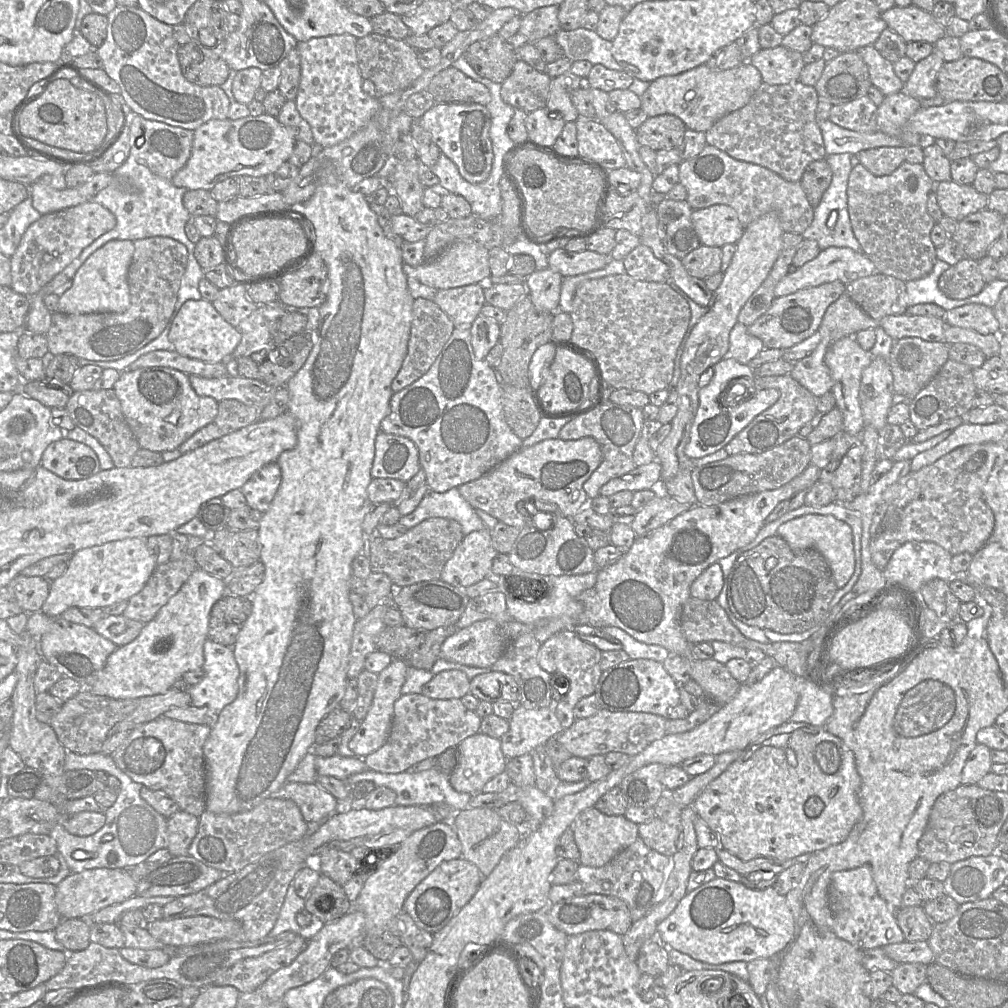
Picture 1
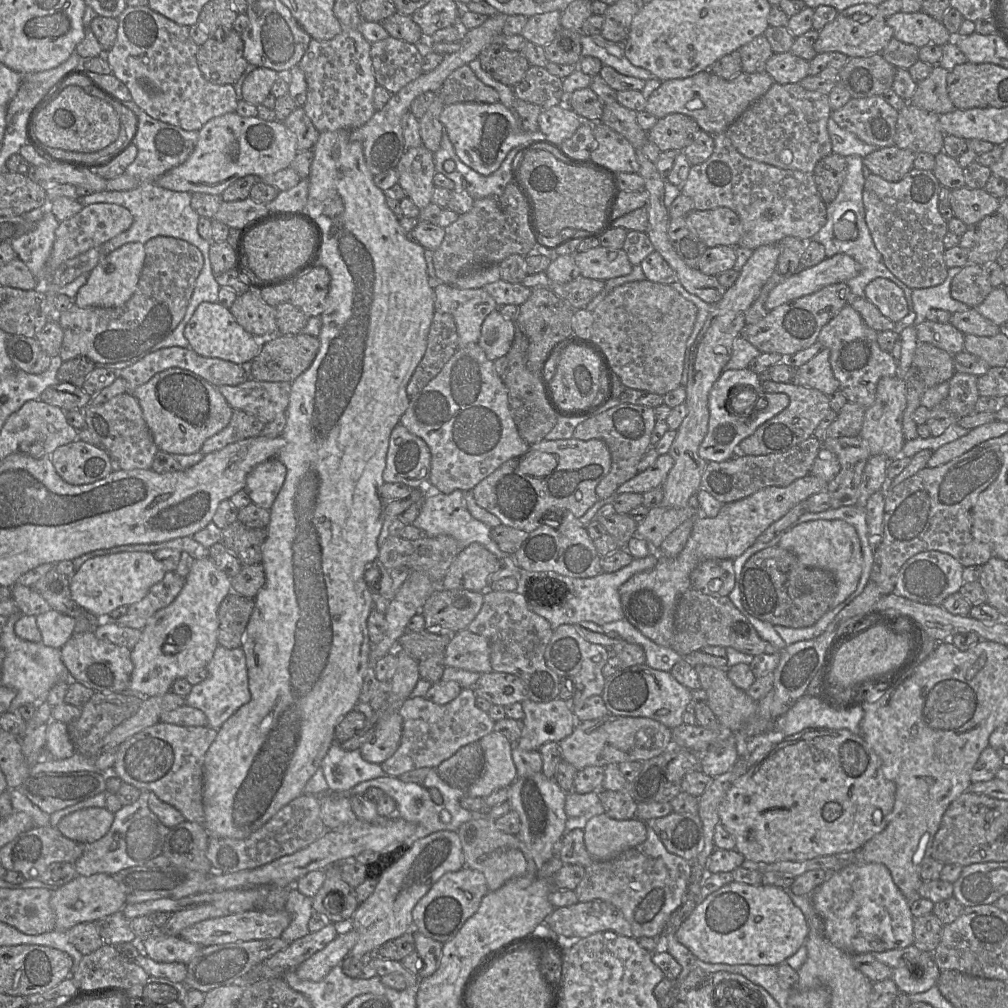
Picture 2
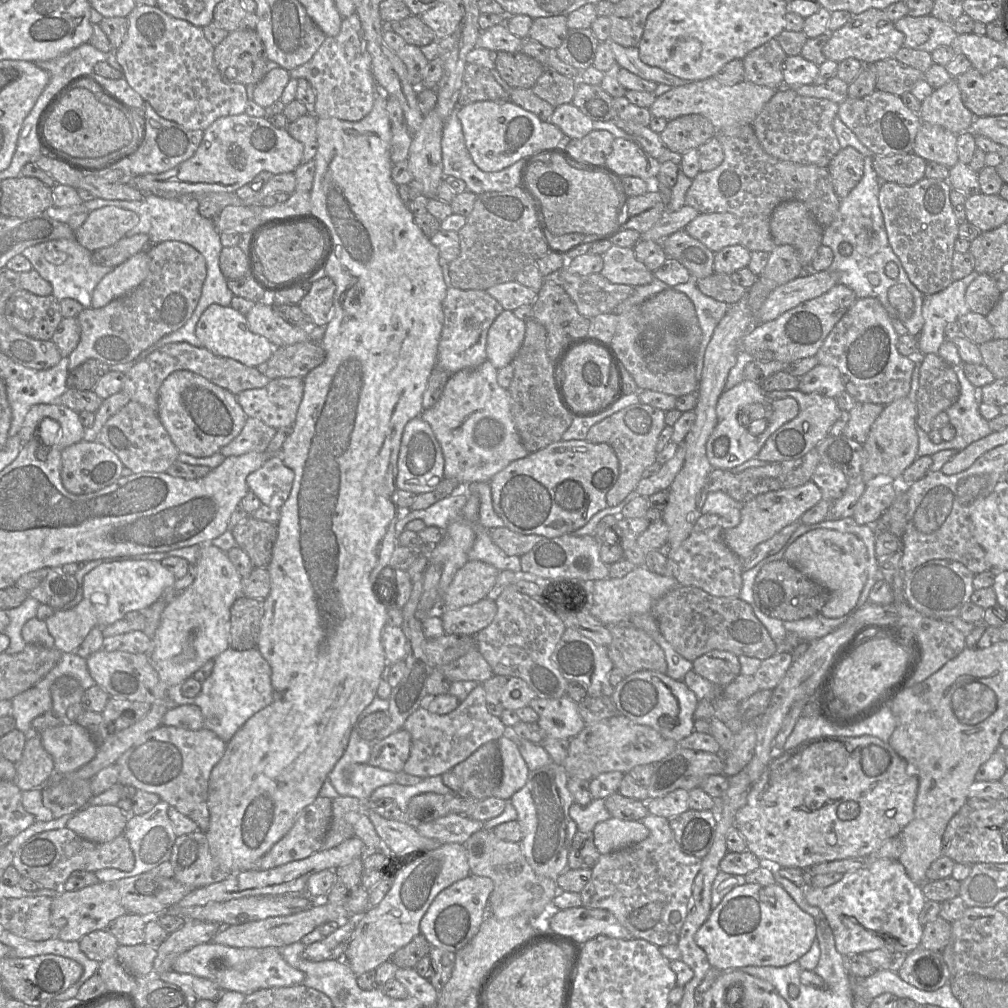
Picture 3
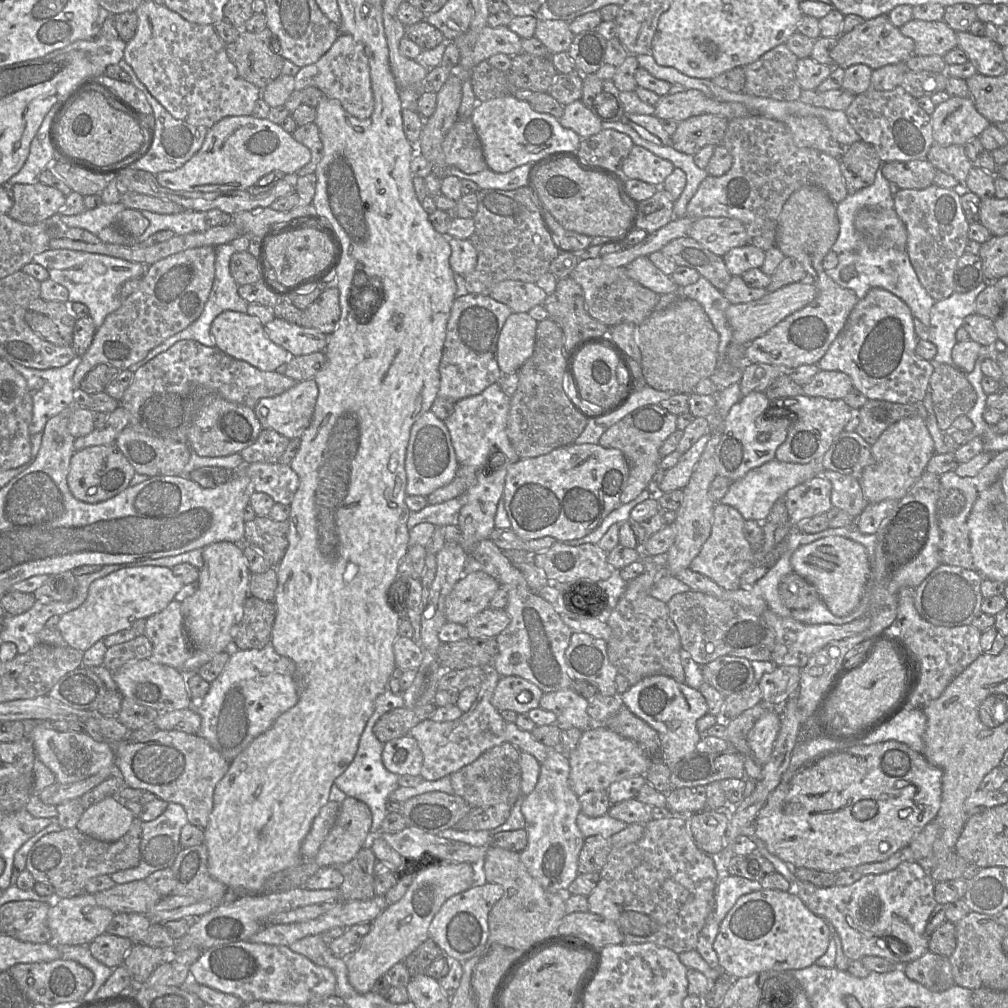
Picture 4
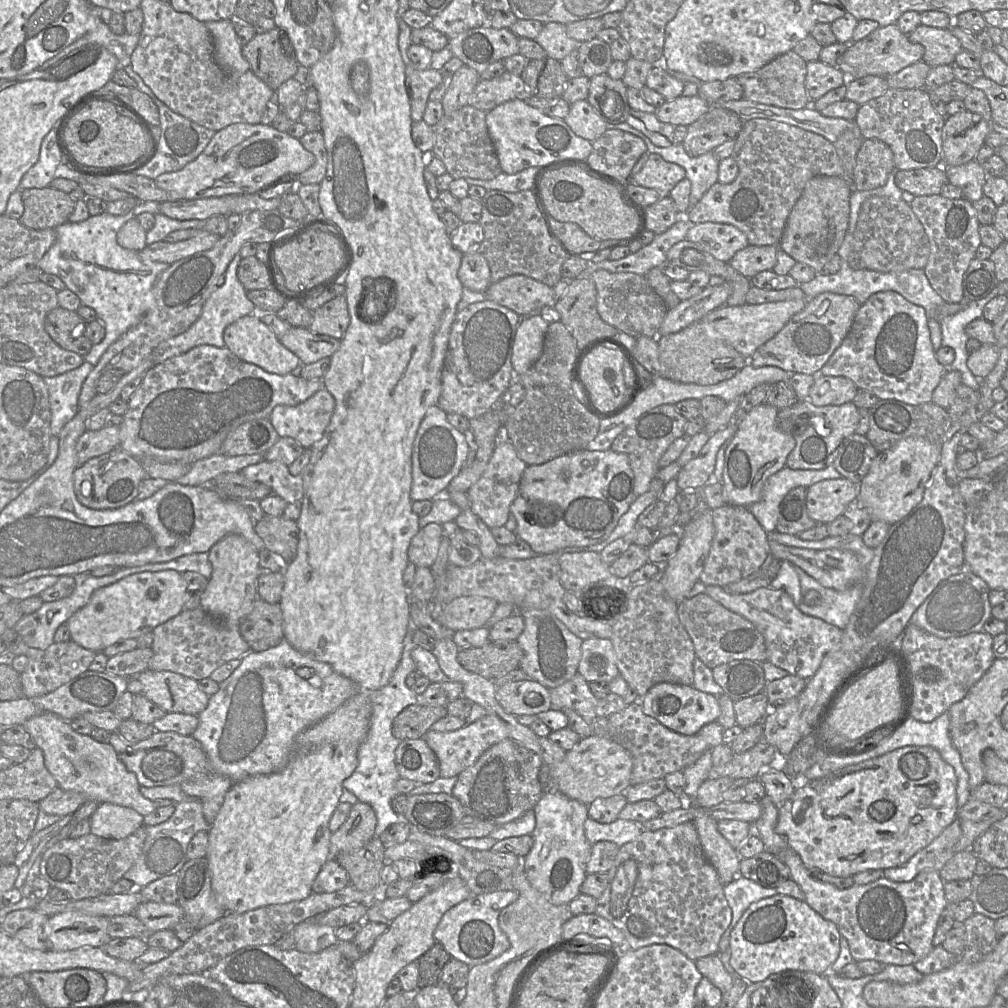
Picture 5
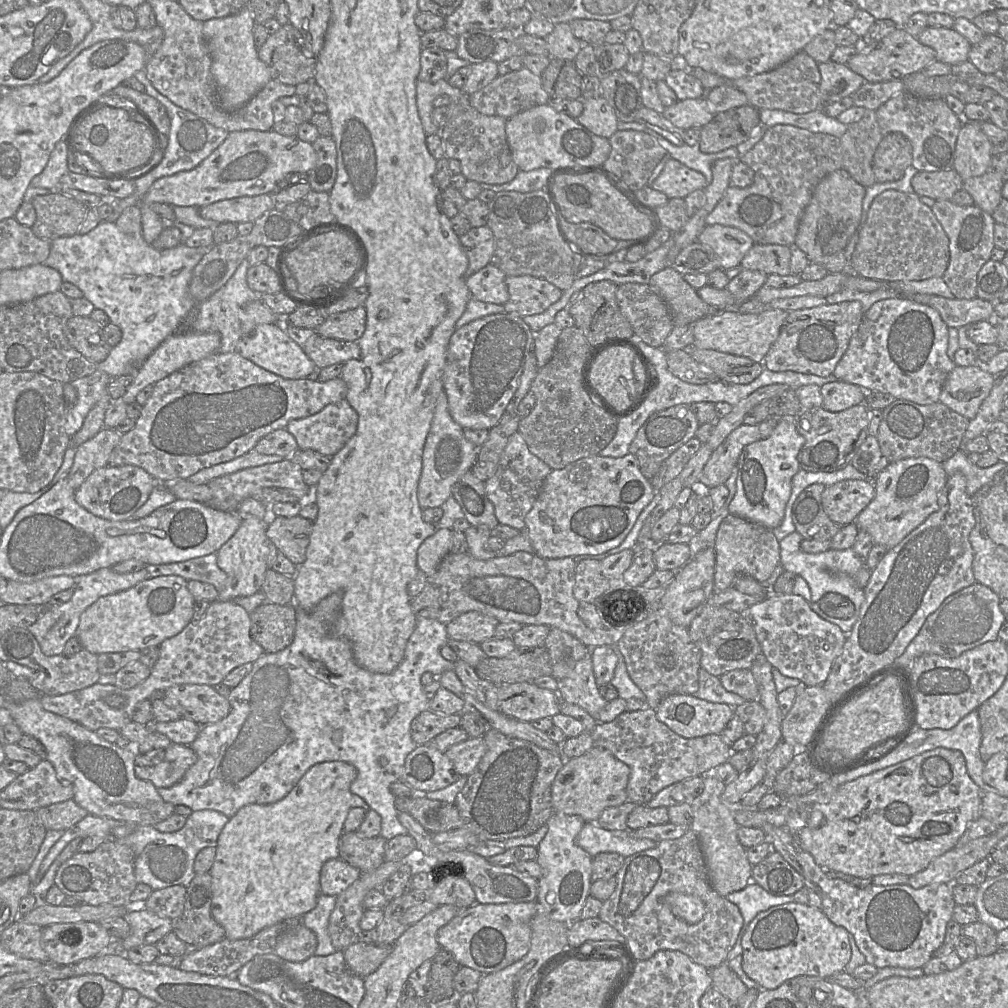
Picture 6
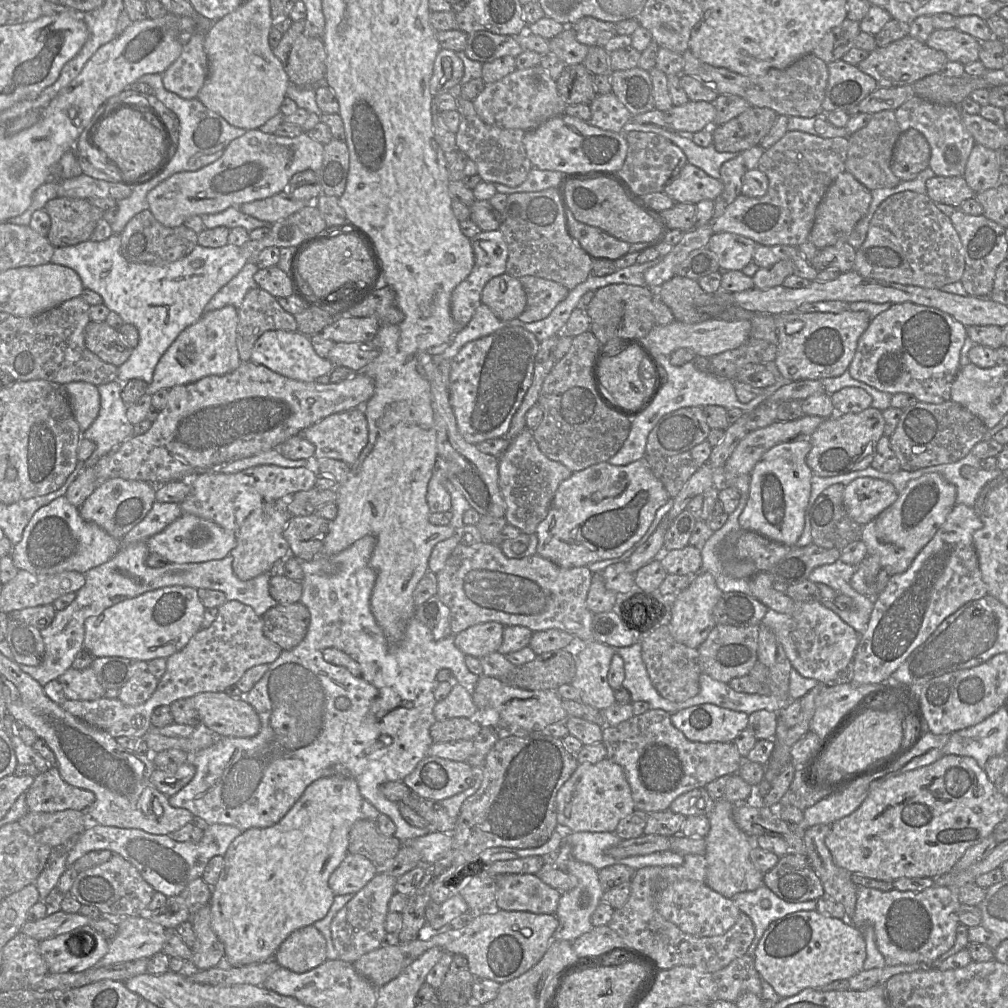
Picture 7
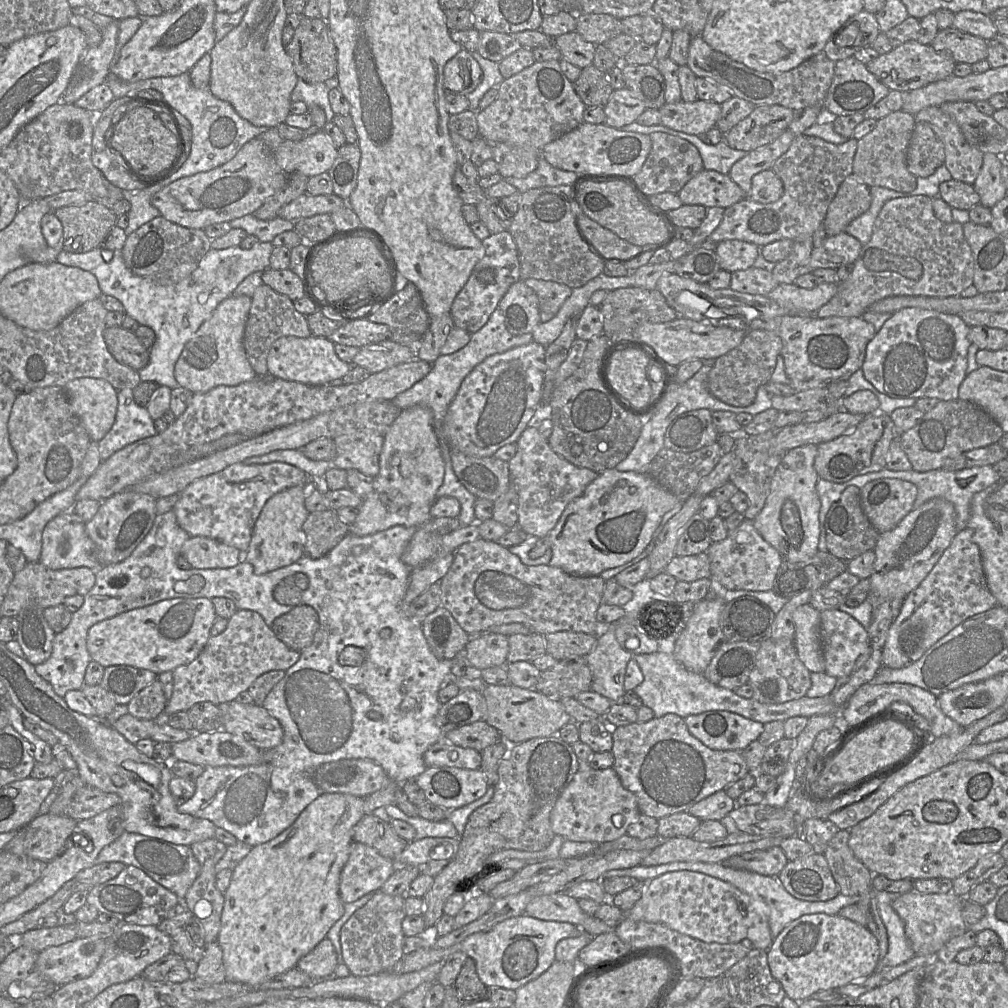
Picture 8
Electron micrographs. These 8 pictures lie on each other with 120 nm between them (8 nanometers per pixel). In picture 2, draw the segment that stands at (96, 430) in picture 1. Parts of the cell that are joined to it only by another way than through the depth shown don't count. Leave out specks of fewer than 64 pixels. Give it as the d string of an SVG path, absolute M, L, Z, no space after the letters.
M131 393L119 394L99 405L89 403L80 411L84 417L86 429L98 437L100 446L118 461L121 469L151 469L159 449L145 422L138 400Z

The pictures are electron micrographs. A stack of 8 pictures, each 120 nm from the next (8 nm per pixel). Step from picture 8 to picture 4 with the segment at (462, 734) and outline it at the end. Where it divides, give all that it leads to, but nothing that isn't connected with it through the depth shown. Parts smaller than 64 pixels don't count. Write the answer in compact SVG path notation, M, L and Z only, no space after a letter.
M436 703L416 708L396 708L383 714L373 727L379 741L387 741L409 735L410 730L423 720L429 719L437 709Z

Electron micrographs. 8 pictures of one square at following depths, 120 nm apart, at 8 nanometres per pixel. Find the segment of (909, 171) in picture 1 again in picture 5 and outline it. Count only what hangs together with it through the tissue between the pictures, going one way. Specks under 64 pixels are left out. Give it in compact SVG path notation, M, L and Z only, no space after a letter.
M941 194L914 196L910 206L923 225L930 243L924 273L932 288L946 303L964 303L962 280L977 248L982 244L976 211L965 197L950 199Z

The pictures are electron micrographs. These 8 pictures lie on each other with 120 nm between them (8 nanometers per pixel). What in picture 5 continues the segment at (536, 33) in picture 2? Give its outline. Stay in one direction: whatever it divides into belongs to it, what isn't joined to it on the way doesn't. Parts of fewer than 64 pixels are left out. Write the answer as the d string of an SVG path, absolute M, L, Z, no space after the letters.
M550 22L543 25L535 40L545 50L548 57L561 61L577 49L579 42L568 37L565 24Z

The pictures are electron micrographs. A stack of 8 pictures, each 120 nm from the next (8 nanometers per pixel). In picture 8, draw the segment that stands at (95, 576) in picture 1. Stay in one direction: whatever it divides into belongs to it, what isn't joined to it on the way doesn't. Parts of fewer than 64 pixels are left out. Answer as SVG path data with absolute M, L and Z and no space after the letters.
M208 598L167 599L123 612L94 624L88 631L87 650L92 660L104 668L128 665L150 670L156 675L167 671L172 672L178 666L189 664L201 653L211 637L210 631L216 618L214 605Z

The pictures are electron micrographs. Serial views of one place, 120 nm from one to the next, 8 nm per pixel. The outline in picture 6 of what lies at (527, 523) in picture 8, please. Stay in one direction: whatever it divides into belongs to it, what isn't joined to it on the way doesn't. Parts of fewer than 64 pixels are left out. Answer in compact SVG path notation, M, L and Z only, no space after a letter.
M519 432L514 433L508 440L496 471L485 481L485 491L494 506L498 523L523 531L525 517L532 509L551 471L545 462L530 452L522 435Z

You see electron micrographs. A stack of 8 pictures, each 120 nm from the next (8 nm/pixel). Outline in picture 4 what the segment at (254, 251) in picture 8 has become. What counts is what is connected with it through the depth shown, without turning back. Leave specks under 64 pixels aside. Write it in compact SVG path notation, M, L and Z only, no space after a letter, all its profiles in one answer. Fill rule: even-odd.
M103 203L95 209L86 209L78 215L65 216L58 214L58 216L66 226L81 228L98 236L103 229L116 225L117 215L125 209L127 209L127 207L121 204ZM68 249L47 250L35 255L33 262L47 270L49 279L68 290L68 303L83 303L88 307L89 317L93 319L96 328L121 306L122 299L119 293L122 285L131 279L143 277L150 266L103 254Z

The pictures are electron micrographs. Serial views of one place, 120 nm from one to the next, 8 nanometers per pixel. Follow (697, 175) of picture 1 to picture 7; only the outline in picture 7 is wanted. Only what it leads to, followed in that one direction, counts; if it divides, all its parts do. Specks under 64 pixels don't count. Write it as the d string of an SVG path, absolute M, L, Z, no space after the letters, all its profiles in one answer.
M788 130L775 144L765 150L759 159L757 169L768 178L768 189L761 197L740 194L726 207L723 214L712 219L713 233L731 232L748 237L762 245L791 245L798 247L808 240L817 206L835 178L845 171L848 151L846 137L822 138L802 131Z

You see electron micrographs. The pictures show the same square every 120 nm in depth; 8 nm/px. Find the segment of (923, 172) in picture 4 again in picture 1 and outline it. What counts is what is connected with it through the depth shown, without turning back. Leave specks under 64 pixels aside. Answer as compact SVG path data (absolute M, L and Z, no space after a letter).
M906 147L872 148L860 151L855 156L874 176L887 176L905 161Z

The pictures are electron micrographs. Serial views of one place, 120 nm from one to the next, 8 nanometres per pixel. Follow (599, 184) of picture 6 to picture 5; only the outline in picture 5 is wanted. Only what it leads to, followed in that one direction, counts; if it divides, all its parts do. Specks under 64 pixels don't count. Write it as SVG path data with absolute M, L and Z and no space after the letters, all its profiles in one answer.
M564 167L544 174L539 185L543 203L554 219L572 222L597 241L624 240L642 227L641 214L622 200L618 189L577 167Z

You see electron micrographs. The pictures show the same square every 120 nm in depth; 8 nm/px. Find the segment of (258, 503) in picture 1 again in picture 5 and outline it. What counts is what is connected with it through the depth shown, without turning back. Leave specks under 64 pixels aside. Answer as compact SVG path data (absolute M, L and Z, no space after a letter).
M262 461L245 467L240 473L250 481L270 487L273 495L283 498L288 504L301 503L304 497L303 479L293 476L288 466L278 461Z

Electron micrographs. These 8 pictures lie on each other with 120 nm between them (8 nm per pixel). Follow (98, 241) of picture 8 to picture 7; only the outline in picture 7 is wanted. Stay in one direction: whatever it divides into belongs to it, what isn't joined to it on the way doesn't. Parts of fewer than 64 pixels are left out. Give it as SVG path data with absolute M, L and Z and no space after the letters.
M61 197L48 201L44 210L51 220L46 238L54 248L90 240L105 212L88 200Z

